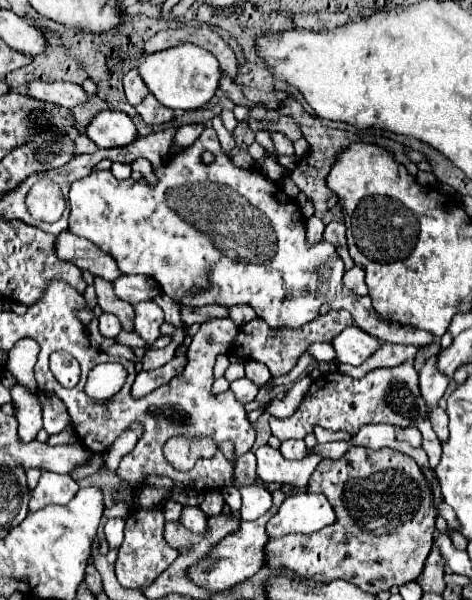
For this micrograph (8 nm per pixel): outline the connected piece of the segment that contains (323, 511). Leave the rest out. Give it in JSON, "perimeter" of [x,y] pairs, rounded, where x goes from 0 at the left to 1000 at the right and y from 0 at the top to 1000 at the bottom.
{"perimeter":[[[636,822],[610,828],[581,862],[564,872],[568,898],[614,888],[665,888],[708,872],[708,848],[678,822]]]}

